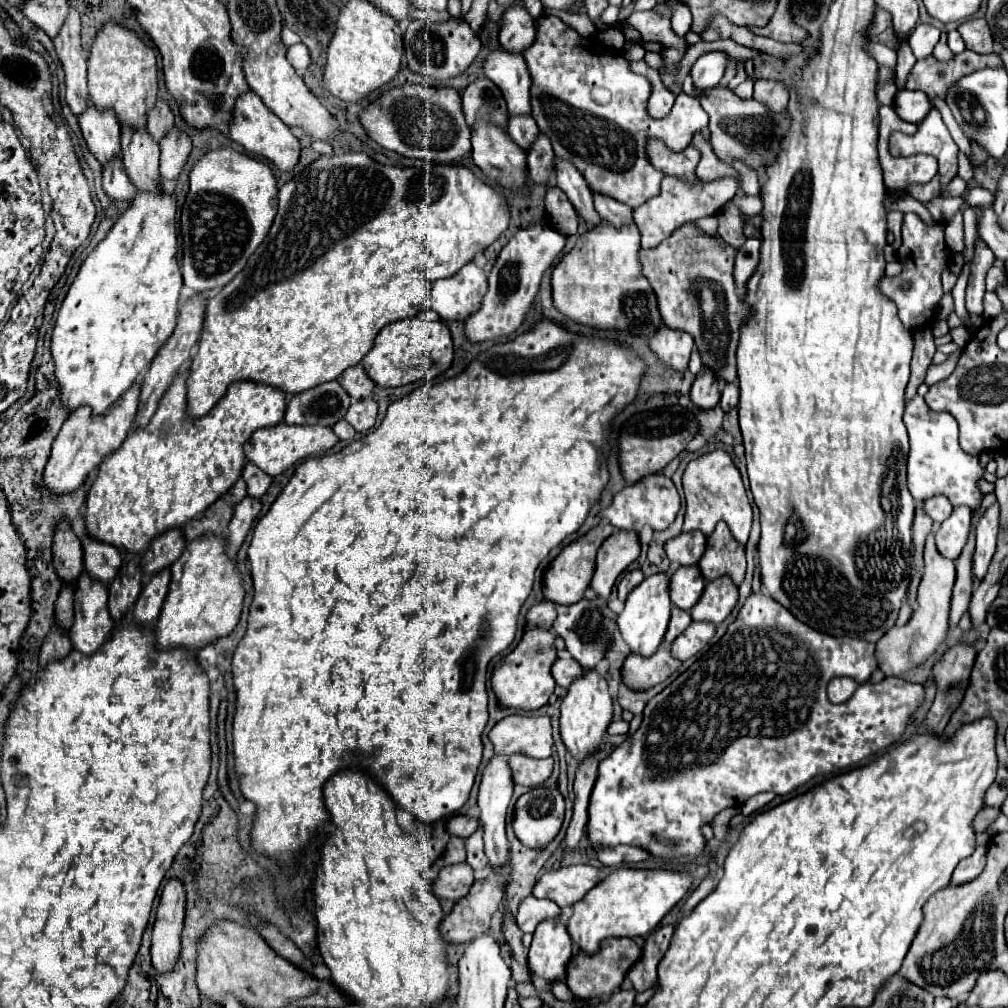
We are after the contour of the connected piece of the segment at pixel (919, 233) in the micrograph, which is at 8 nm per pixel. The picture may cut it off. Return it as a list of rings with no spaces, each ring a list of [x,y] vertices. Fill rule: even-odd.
[[[905,213],[903,217],[903,243],[897,249],[897,259],[903,267],[903,271],[897,277],[883,277],[879,281],[879,291],[889,297],[897,309],[899,309],[899,319],[905,329],[917,331],[925,329],[935,321],[937,315],[937,305],[943,297],[943,287],[941,287],[941,273],[949,265],[951,251],[945,245],[945,225],[935,221],[933,225],[927,225],[919,215],[915,213]],[[909,281],[911,289],[901,291],[899,285]]]

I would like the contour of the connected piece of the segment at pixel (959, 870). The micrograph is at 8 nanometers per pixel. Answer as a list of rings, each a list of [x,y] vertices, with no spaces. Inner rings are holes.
[[[983,845],[983,847],[977,847],[971,857],[963,859],[963,861],[955,867],[953,879],[951,879],[949,885],[951,885],[951,887],[955,887],[955,885],[965,885],[967,881],[977,879],[977,875],[983,871],[983,865],[985,865],[985,853],[987,853],[987,849],[985,849],[985,845]]]

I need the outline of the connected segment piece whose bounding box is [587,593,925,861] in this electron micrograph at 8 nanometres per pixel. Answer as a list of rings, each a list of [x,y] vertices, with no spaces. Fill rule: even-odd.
[[[763,593],[751,595],[745,601],[745,605],[741,607],[735,623],[729,625],[727,633],[719,639],[719,643],[709,647],[685,673],[681,673],[659,695],[655,695],[643,711],[643,721],[641,721],[639,729],[633,735],[629,735],[609,757],[605,757],[599,763],[599,775],[597,775],[597,781],[595,781],[595,787],[591,793],[591,801],[589,801],[589,821],[587,821],[589,847],[595,849],[599,845],[601,847],[635,845],[635,847],[649,851],[655,857],[663,857],[663,859],[689,857],[691,861],[695,861],[705,851],[705,837],[701,833],[701,827],[705,823],[711,823],[713,817],[717,813],[721,813],[723,809],[741,807],[749,797],[753,797],[757,793],[765,793],[765,791],[773,791],[775,795],[789,795],[791,791],[795,791],[797,787],[805,785],[807,781],[811,781],[819,775],[831,775],[831,773],[843,771],[843,769],[851,769],[853,765],[861,763],[863,759],[871,757],[873,753],[897,743],[903,737],[911,717],[921,707],[921,703],[925,699],[925,689],[923,689],[923,685],[909,683],[901,677],[889,677],[889,679],[883,679],[881,683],[873,685],[873,683],[869,683],[869,677],[875,667],[877,667],[875,643],[867,643],[863,639],[827,637],[823,633],[815,633],[811,627],[807,627],[801,621],[797,621],[795,617],[791,617],[791,613],[787,613],[787,609],[783,609],[771,597],[767,597]],[[833,677],[851,677],[859,683],[857,691],[853,693],[853,697],[847,703],[835,705],[827,699],[827,683]]]

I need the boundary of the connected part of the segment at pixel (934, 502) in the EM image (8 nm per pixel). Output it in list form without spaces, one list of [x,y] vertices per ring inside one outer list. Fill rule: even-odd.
[[[933,497],[931,501],[925,501],[925,503],[923,503],[923,509],[925,509],[925,513],[927,513],[935,523],[943,523],[943,521],[951,515],[951,511],[953,511],[953,507],[951,507],[951,503],[947,501],[947,497]]]

